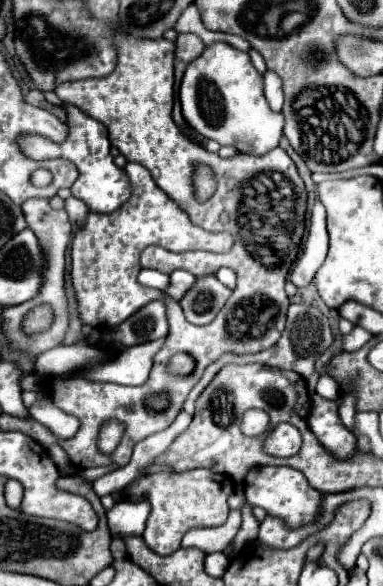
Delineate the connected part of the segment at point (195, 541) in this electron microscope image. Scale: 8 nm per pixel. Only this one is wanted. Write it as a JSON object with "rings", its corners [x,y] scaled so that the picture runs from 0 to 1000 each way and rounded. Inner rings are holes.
{"rings":[[[601,870],[595,887],[574,901],[507,901],[507,904],[491,904],[480,911],[475,932],[480,935],[491,935],[491,932],[522,935],[538,945],[574,942],[574,939],[585,939],[585,932],[595,925],[611,922],[611,915],[627,901],[627,891],[632,891],[627,887],[627,870]]]}

